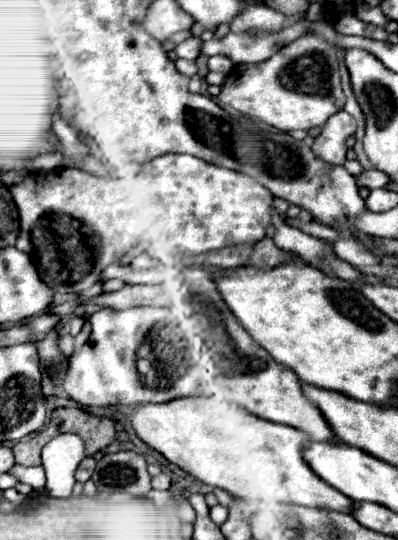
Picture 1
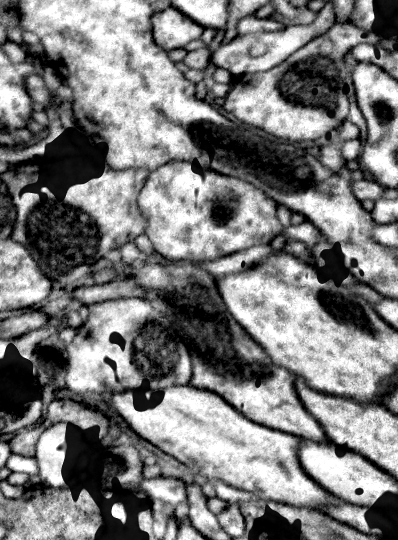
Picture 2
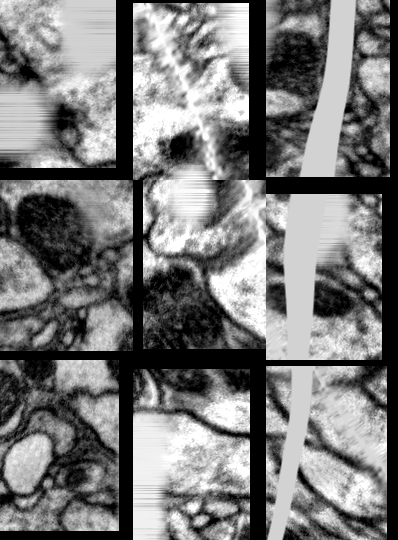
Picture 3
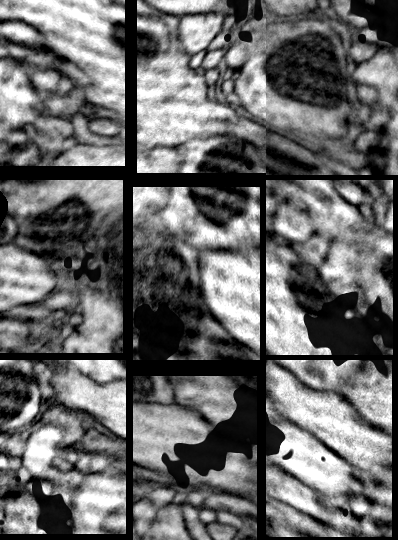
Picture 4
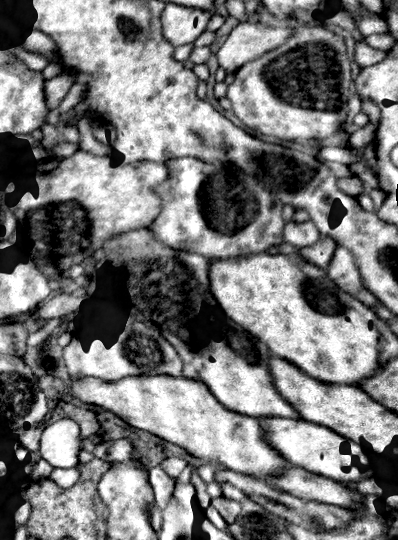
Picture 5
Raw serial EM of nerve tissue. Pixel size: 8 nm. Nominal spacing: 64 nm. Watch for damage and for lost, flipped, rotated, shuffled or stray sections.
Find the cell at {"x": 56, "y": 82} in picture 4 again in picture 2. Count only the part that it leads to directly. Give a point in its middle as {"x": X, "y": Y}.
{"x": 42, "y": 96}

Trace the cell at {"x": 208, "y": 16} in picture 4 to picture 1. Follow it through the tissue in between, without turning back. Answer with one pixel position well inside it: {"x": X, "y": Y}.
{"x": 164, "y": 19}

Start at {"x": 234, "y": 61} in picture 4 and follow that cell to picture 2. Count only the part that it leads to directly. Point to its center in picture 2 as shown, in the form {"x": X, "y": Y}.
{"x": 250, "y": 53}

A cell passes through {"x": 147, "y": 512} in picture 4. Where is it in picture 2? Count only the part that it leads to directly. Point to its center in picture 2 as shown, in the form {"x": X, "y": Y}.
{"x": 163, "y": 511}

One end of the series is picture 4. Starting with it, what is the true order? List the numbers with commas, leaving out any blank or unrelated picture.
4, 5, 3, 2, 1

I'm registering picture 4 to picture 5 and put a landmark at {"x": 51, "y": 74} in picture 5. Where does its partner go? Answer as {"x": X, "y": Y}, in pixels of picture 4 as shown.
{"x": 35, "y": 63}

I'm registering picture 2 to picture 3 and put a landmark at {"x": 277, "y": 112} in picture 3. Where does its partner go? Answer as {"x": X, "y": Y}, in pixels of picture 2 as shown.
{"x": 309, "y": 132}

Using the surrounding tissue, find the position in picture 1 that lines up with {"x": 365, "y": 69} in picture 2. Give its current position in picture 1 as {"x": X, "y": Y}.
{"x": 361, "y": 60}

